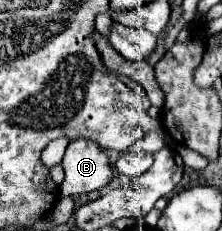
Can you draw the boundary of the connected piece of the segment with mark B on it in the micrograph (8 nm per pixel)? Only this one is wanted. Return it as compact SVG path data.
M88 139L70 141L62 159L64 183L60 187L62 195L80 195L96 191L110 183L112 171L106 153Z

